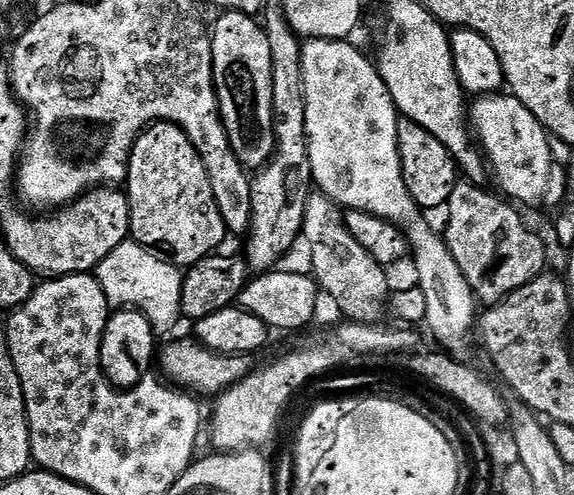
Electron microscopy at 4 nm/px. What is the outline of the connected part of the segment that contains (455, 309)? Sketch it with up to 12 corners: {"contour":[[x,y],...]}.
{"contour":[[305,40],[314,185],[409,237],[424,327],[460,353],[479,301],[411,198],[376,63]]}

